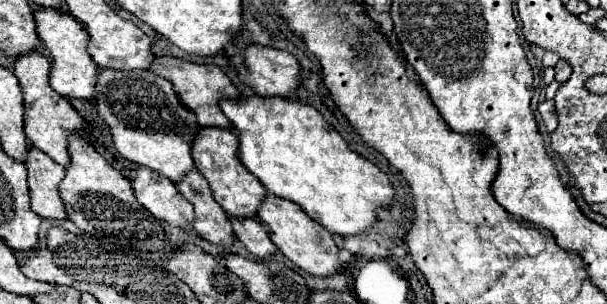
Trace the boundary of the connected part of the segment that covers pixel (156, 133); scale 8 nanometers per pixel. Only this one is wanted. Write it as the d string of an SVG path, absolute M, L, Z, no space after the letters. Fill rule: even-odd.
M99 70L95 90L97 96L93 104L109 124L115 148L127 160L147 166L173 182L181 180L181 176L195 168L191 146L201 126L197 124L195 114L179 102L169 80L151 70Z

